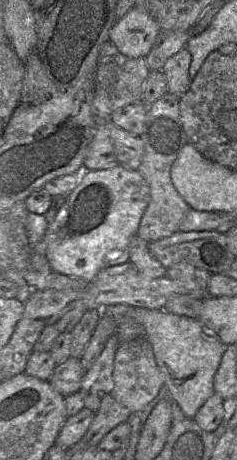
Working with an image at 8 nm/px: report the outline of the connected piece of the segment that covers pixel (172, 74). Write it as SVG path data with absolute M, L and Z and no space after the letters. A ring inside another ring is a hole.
M183 48L164 64L161 71L166 75L169 93L181 97L190 88L192 81L189 77L191 59L191 53Z

